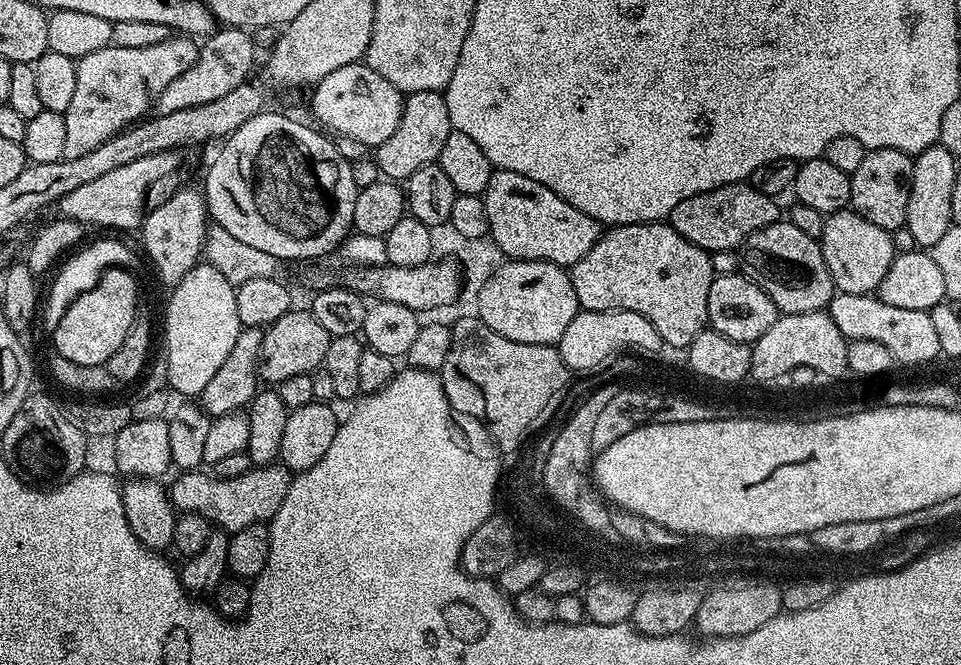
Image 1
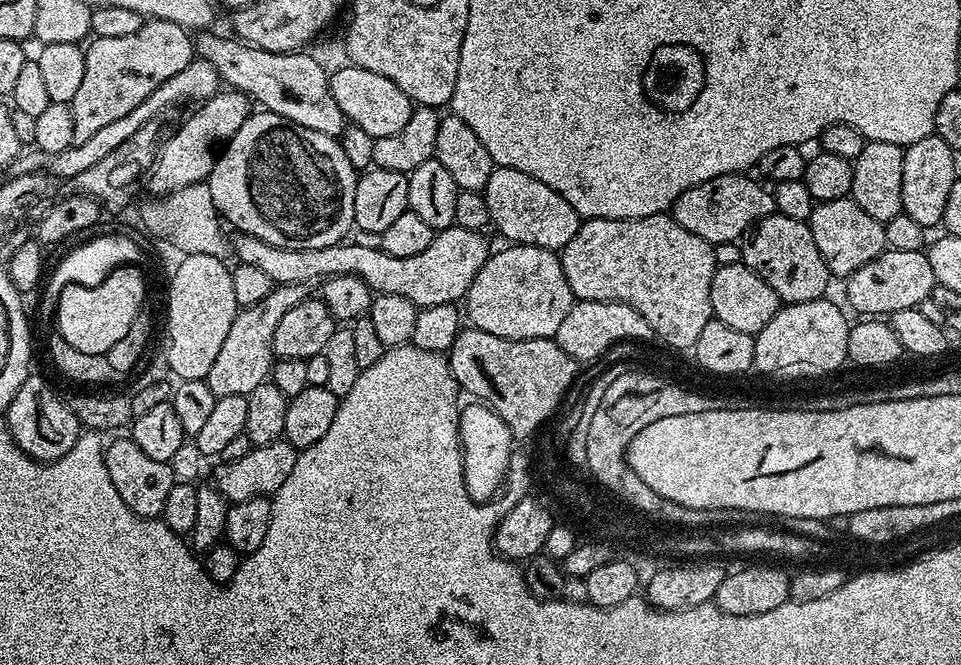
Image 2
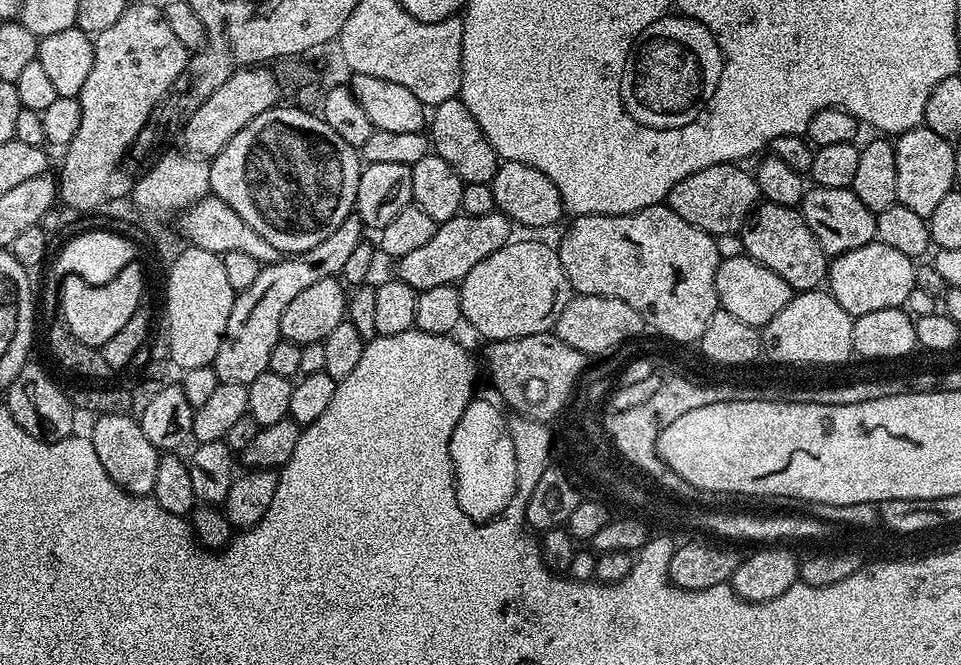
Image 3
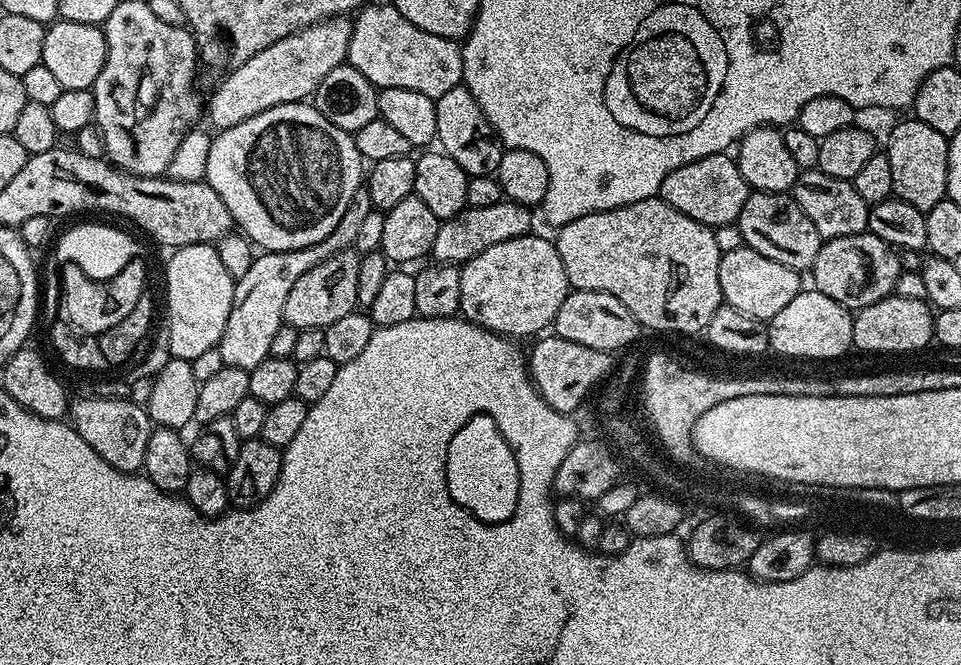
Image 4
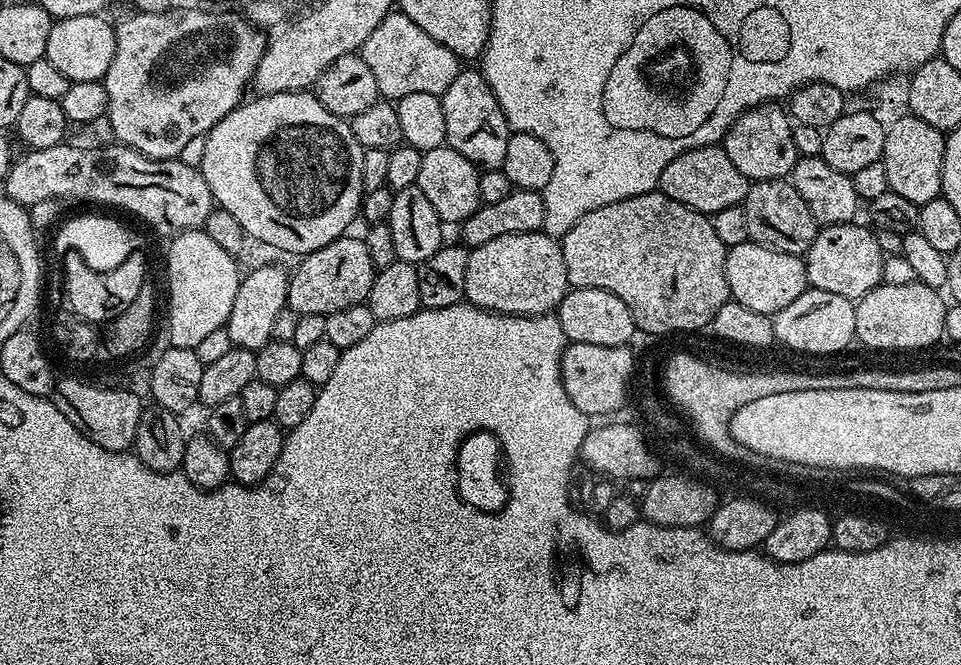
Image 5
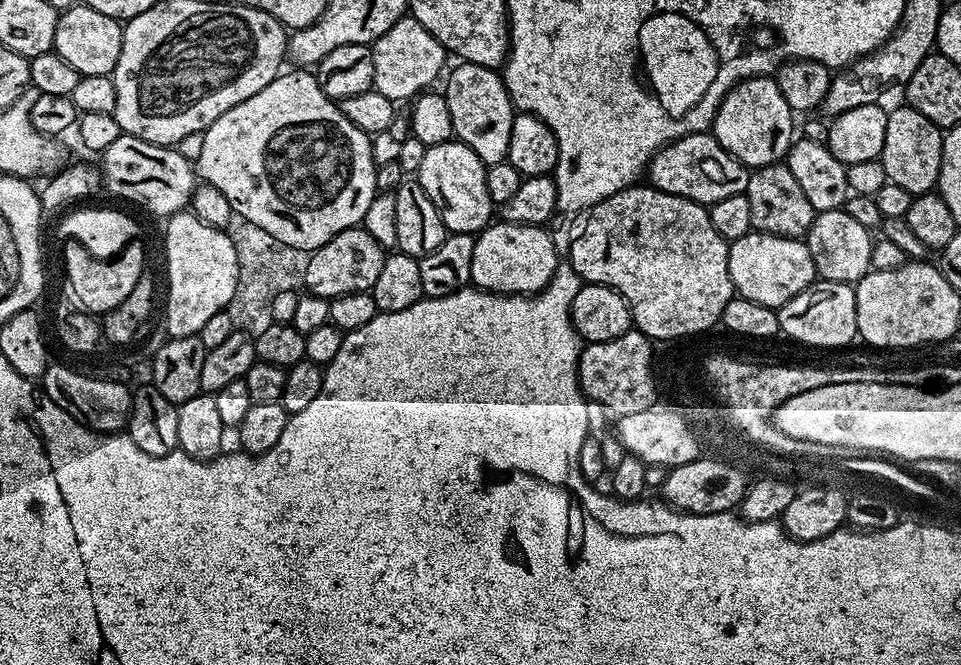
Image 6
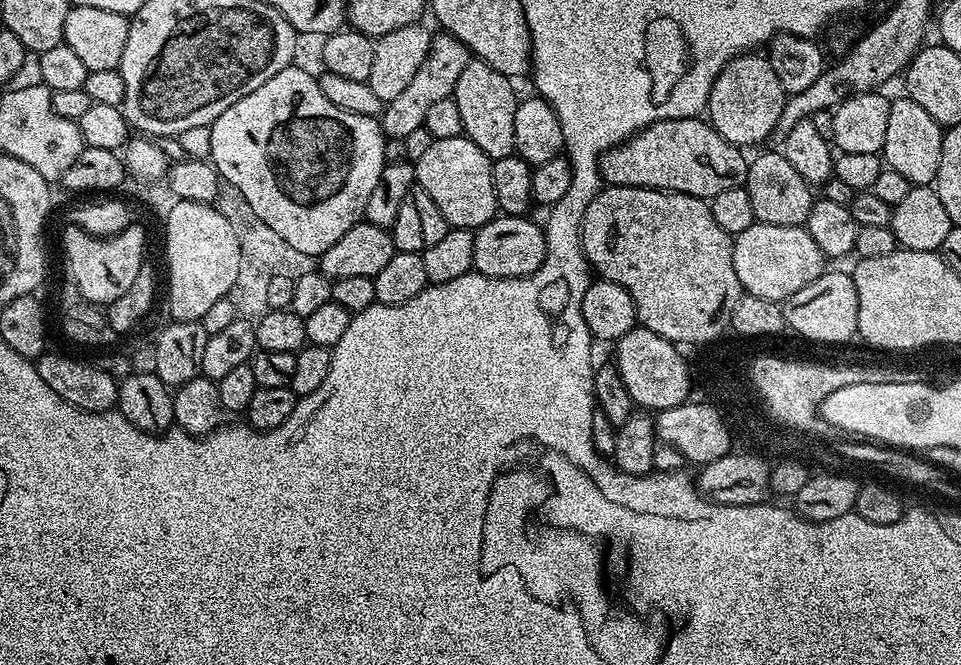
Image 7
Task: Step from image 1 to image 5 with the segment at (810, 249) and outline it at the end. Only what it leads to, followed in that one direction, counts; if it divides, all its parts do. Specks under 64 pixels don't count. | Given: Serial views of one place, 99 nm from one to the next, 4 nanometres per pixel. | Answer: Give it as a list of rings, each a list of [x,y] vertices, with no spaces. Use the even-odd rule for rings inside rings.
[[[791,179],[757,180],[749,183],[742,207],[746,214],[746,230],[751,243],[795,256],[804,256],[810,250],[818,225],[814,214],[810,214],[810,206],[806,206],[802,194],[798,194]]]

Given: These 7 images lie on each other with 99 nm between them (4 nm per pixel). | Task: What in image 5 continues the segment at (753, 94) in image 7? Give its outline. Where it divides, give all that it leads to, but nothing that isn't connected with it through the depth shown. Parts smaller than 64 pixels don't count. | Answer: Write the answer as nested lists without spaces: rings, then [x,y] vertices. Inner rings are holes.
[[[769,102],[750,108],[728,128],[722,147],[730,162],[750,182],[757,180],[783,180],[791,177],[798,153],[794,146],[793,121],[779,103]]]

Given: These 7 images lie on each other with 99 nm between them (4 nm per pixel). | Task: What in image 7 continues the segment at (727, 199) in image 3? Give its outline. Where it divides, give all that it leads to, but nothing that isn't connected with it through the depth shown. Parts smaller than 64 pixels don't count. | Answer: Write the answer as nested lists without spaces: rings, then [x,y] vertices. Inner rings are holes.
[[[707,119],[656,120],[629,140],[615,144],[600,158],[600,179],[617,188],[663,188],[711,201],[722,190],[745,187],[749,161],[739,147],[728,144]]]

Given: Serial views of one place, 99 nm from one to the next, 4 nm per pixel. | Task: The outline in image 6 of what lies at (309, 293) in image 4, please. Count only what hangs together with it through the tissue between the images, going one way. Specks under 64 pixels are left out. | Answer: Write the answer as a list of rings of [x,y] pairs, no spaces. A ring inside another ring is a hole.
[[[362,226],[342,230],[342,234],[330,238],[326,246],[311,253],[303,287],[311,295],[321,296],[326,301],[355,292],[367,292],[372,289],[374,282],[378,282],[385,255],[386,249],[378,246],[378,242],[374,242],[374,238],[370,238]]]

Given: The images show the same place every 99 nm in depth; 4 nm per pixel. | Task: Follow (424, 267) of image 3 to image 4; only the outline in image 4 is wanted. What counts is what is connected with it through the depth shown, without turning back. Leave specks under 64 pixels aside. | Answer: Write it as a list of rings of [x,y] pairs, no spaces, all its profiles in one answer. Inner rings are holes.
[[[507,198],[499,200],[495,206],[478,206],[464,208],[454,218],[443,221],[438,230],[438,238],[434,238],[431,259],[437,264],[462,265],[470,258],[482,254],[482,250],[490,250],[490,246],[498,246],[498,242],[510,242],[510,238],[529,235],[532,228],[533,209],[526,204],[519,204]]]

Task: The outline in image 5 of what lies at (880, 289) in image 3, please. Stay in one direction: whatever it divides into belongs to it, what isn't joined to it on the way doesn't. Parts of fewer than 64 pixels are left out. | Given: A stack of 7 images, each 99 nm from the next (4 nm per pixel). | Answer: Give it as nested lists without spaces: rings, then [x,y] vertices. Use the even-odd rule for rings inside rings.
[[[860,222],[823,225],[804,256],[809,285],[830,290],[830,294],[842,294],[842,298],[853,302],[877,288],[882,283],[885,255],[878,246],[875,231],[868,228],[863,228]]]

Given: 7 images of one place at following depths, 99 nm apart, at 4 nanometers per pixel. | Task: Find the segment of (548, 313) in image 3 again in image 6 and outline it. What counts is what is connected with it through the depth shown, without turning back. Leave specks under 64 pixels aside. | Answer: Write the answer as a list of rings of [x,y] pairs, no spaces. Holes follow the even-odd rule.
[[[493,222],[476,236],[470,274],[472,284],[482,292],[498,292],[502,296],[531,296],[539,294],[551,282],[557,265],[558,253],[547,227]]]

